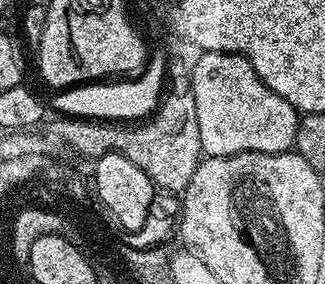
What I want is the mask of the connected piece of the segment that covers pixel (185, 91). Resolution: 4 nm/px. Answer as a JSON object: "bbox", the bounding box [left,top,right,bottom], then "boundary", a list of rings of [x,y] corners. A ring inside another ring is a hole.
{"bbox":[61,68,203,194],"boundary":[[[170,68],[167,73],[167,92],[152,112],[151,119],[140,123],[109,123],[100,129],[100,124],[88,119],[69,119],[61,129],[61,137],[77,153],[96,159],[107,152],[126,156],[147,173],[158,190],[184,194],[195,167],[203,159],[199,139],[199,115],[195,115],[195,91],[190,70]]]}

